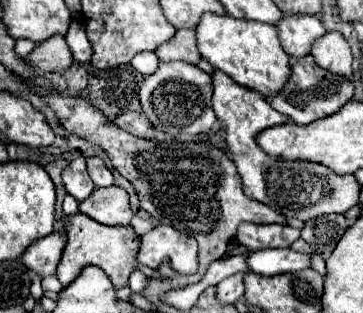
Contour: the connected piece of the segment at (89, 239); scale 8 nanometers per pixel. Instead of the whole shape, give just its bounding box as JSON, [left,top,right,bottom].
[55,214,141,288]

